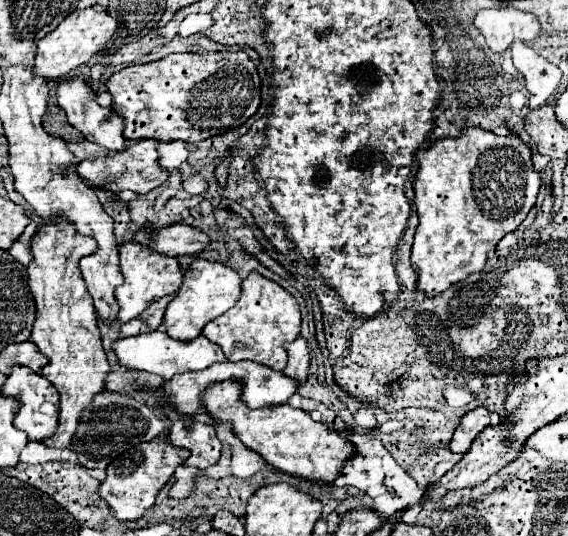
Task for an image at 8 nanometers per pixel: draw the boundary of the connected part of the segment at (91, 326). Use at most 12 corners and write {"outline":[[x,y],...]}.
{"outline":[[67,220],[31,238],[31,340],[61,398],[45,440],[71,446],[109,362],[79,260]]}

